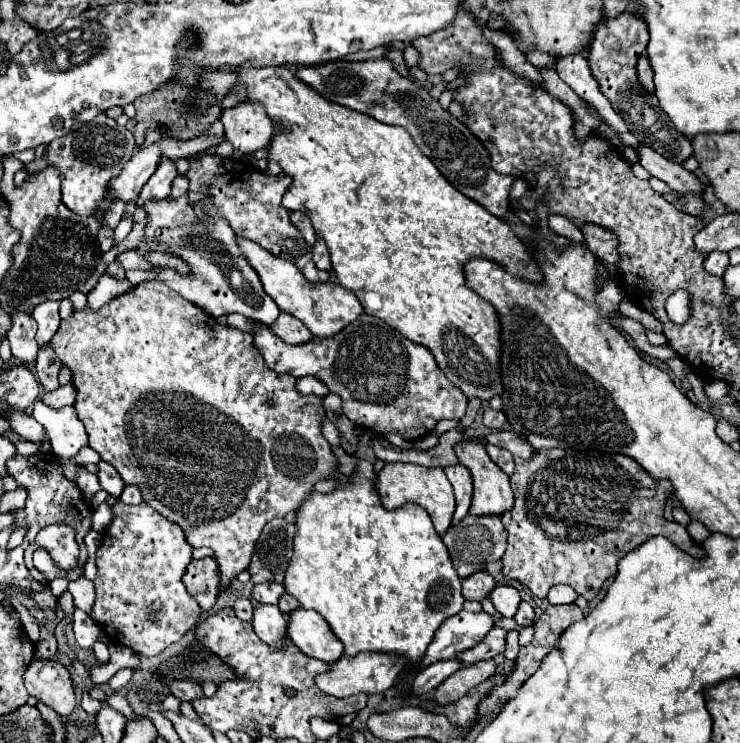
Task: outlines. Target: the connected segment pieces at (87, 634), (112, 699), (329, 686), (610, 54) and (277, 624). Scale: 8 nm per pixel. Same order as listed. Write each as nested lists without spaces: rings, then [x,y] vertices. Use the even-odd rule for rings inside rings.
[[[75,610],[75,620],[73,620],[73,634],[75,640],[81,648],[93,648],[95,642],[103,640],[103,630],[91,620],[91,616],[83,610]]]
[[[109,694],[107,702],[109,702],[113,708],[117,708],[121,714],[125,714],[127,718],[135,718],[135,716],[133,716],[131,706],[129,706],[129,704],[127,704],[127,700],[125,700],[125,696],[121,696],[121,694]]]
[[[361,652],[361,656],[355,656],[353,660],[347,660],[347,656],[341,656],[337,662],[329,664],[327,672],[321,672],[315,676],[315,686],[321,692],[335,698],[345,698],[353,694],[375,696],[389,690],[403,668],[405,668],[405,660],[401,660],[401,656],[385,656],[379,652]]]
[[[629,8],[621,12],[617,18],[605,18],[597,26],[587,60],[591,66],[591,74],[599,82],[601,92],[611,100],[615,112],[625,120],[625,124],[629,124],[629,132],[649,148],[661,152],[661,156],[665,156],[667,160],[681,164],[693,154],[689,138],[683,136],[679,130],[675,130],[669,116],[661,112],[655,94],[645,92],[637,80],[635,64],[645,54],[647,42],[649,42],[649,32],[643,16],[633,12],[633,8]]]
[[[261,604],[255,608],[253,630],[265,644],[271,644],[275,650],[281,650],[289,644],[289,640],[285,640],[285,630],[283,630],[285,626],[287,626],[287,620],[281,614],[279,606]]]

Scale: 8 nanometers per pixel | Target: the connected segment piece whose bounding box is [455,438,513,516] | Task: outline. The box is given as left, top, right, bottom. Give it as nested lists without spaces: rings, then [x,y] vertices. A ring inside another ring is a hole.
[[[465,438],[455,444],[455,454],[459,464],[463,464],[473,476],[473,504],[469,514],[503,514],[513,506],[513,490],[509,486],[509,476],[497,468],[497,464],[487,456],[485,444],[477,438]]]

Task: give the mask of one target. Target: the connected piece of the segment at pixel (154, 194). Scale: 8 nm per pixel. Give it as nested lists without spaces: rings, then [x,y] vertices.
[[[163,156],[157,170],[155,170],[155,174],[141,188],[137,204],[143,206],[143,202],[149,200],[149,198],[167,198],[171,194],[171,182],[173,182],[175,176],[179,176],[179,172],[175,168],[175,160]]]

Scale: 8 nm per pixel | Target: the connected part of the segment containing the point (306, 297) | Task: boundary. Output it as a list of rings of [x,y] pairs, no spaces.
[[[235,236],[235,242],[237,242],[241,254],[247,258],[247,262],[259,274],[265,292],[273,298],[273,302],[279,306],[279,310],[299,318],[311,330],[311,334],[321,336],[321,338],[333,336],[363,314],[363,308],[361,308],[361,302],[357,300],[357,296],[353,292],[349,292],[347,288],[343,288],[339,282],[313,284],[313,282],[305,280],[305,276],[297,270],[297,266],[293,262],[273,256],[269,250],[261,248],[259,244],[251,242],[249,238]]]

